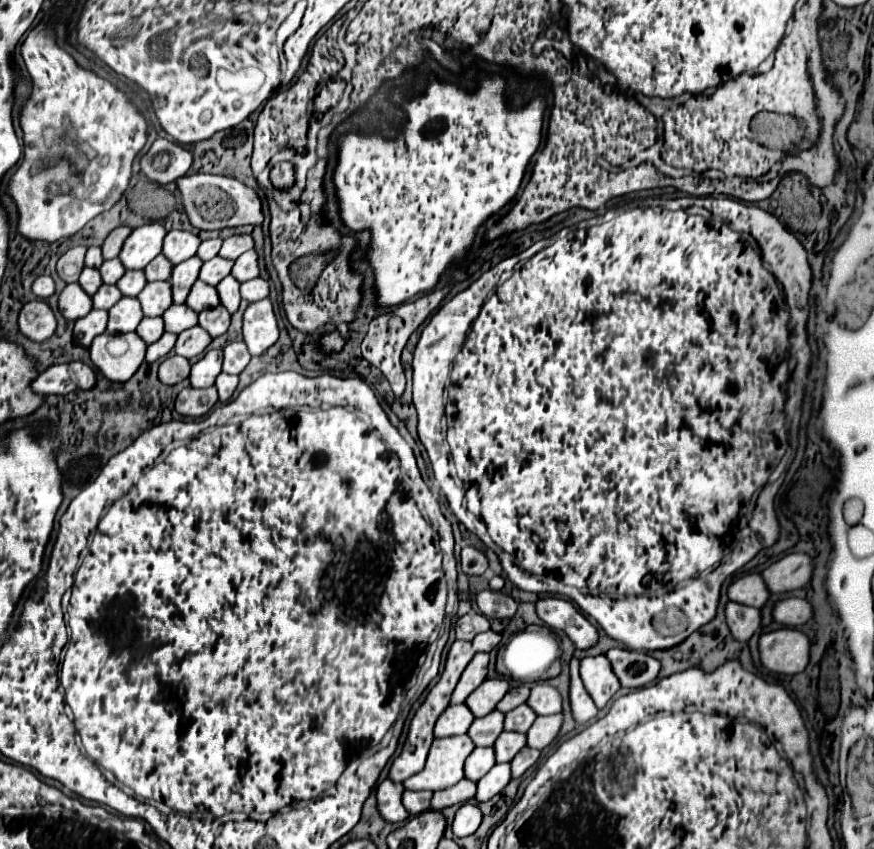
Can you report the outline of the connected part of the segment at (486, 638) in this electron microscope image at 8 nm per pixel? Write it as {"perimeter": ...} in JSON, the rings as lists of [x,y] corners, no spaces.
{"perimeter":[[[485,631],[485,633],[475,635],[473,645],[475,645],[475,651],[491,651],[499,641],[501,641],[501,635],[499,635],[499,633],[495,633],[495,631]]]}

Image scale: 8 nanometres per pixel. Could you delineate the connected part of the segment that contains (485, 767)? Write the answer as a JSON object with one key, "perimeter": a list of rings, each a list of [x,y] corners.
{"perimeter":[[[475,747],[463,765],[465,779],[479,781],[495,765],[495,753],[491,747]]]}

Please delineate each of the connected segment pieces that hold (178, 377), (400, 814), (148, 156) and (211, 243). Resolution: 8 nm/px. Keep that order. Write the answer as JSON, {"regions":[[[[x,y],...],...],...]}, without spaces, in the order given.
{"regions":[[[[173,355],[173,357],[167,357],[161,361],[159,381],[165,385],[175,385],[175,383],[183,381],[185,377],[189,377],[189,371],[191,371],[189,361],[179,357],[179,355]]],[[[389,779],[377,783],[375,795],[377,795],[377,811],[387,823],[401,823],[409,817],[405,807],[401,805],[401,783],[391,783]]],[[[155,139],[145,155],[139,159],[141,171],[161,185],[167,185],[179,177],[183,177],[193,163],[193,157],[187,149],[179,147],[169,139]]],[[[209,239],[209,241],[203,241],[203,243],[199,245],[199,249],[197,249],[197,257],[199,257],[201,261],[213,259],[213,257],[219,253],[221,243],[223,243],[221,239]]]]}

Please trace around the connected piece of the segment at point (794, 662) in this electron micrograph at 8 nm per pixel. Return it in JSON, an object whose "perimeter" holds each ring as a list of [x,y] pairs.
{"perimeter":[[[777,629],[759,635],[761,665],[775,673],[795,675],[809,663],[809,639],[795,629]]]}

